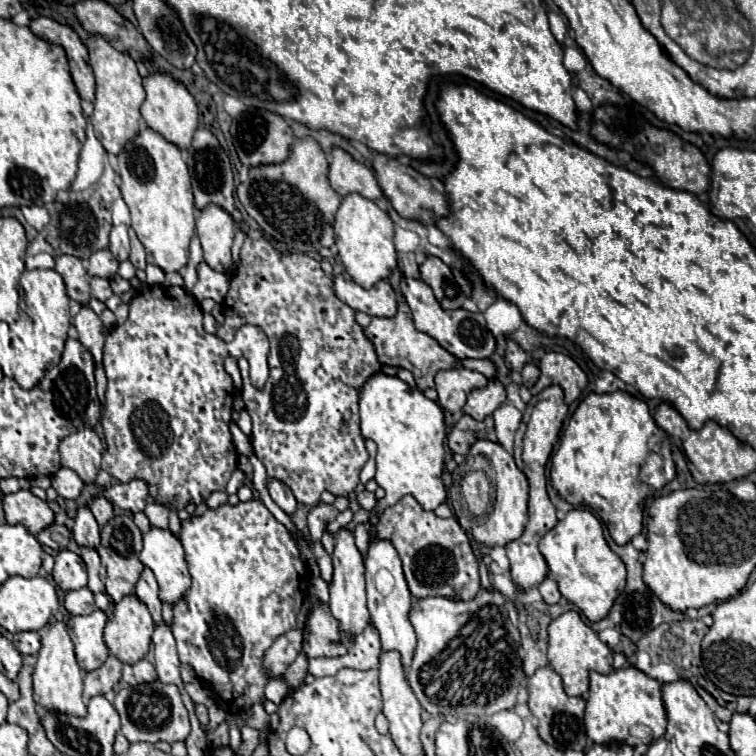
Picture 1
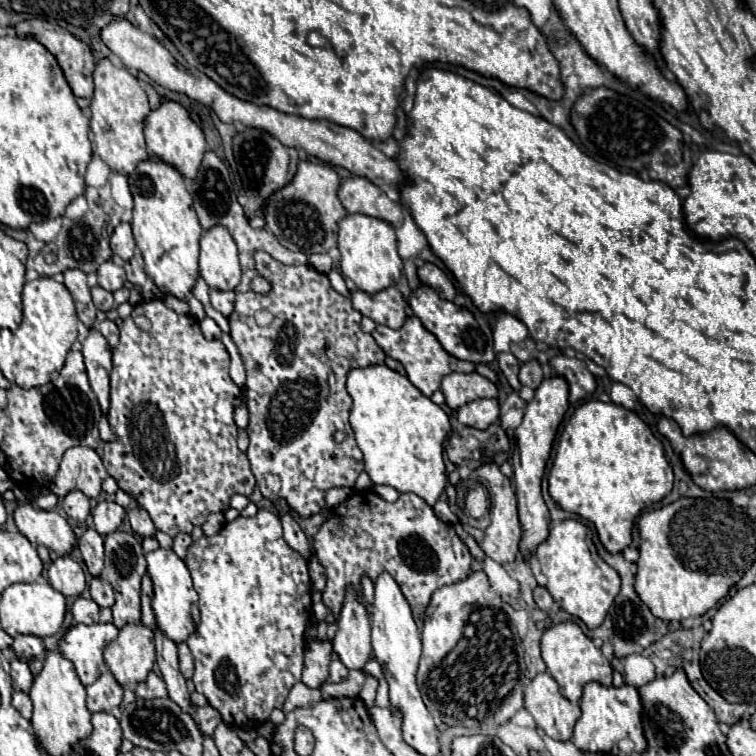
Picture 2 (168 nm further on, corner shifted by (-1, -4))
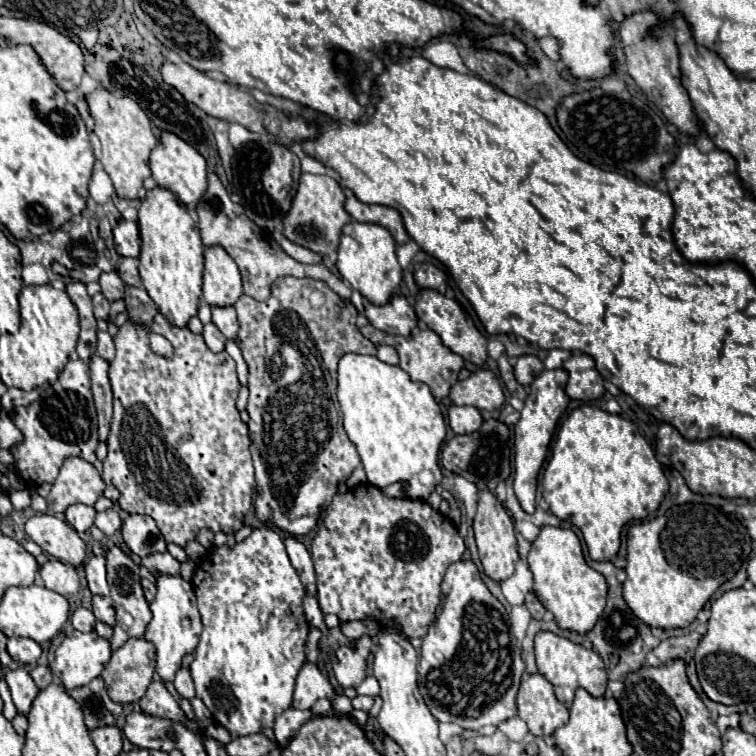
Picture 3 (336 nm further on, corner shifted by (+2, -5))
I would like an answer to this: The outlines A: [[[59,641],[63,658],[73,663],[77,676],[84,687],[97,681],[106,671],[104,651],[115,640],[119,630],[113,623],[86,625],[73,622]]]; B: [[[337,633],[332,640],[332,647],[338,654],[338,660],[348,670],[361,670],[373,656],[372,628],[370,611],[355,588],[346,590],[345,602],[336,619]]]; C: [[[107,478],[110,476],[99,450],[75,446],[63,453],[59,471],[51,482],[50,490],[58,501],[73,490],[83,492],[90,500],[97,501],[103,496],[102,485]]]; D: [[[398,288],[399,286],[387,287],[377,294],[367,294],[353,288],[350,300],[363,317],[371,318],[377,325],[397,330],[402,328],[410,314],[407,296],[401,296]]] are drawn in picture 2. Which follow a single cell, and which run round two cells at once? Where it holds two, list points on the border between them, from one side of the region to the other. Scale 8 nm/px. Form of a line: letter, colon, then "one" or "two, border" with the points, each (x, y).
A: one
B: one
C: one
D: one

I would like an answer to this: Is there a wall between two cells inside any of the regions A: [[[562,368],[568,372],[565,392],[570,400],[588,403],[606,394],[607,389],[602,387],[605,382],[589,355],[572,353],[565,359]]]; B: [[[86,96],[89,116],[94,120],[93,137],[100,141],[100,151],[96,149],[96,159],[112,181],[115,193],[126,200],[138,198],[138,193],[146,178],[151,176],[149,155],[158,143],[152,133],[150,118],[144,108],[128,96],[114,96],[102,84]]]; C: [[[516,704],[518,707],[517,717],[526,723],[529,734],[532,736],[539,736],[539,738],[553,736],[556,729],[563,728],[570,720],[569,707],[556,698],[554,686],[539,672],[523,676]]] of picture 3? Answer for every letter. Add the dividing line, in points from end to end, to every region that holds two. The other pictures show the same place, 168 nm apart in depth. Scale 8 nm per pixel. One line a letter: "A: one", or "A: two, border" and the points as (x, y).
A: one
B: one
C: one

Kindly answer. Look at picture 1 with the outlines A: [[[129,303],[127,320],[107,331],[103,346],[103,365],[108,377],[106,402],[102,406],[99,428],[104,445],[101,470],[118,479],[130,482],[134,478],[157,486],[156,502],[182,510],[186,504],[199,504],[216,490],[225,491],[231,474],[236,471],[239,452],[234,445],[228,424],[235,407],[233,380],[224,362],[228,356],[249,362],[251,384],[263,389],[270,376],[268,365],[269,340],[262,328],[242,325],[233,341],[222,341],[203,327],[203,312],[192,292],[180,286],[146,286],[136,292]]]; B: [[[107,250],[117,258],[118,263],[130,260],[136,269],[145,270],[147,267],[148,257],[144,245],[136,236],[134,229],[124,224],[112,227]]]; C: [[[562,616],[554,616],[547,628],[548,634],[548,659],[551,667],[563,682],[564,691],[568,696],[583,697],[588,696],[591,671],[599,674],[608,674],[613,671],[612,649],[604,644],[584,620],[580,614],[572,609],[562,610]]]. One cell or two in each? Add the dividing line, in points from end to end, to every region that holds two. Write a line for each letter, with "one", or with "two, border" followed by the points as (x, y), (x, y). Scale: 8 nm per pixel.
A: one
B: two, border (129, 228), (129, 244), (129, 259)
C: one

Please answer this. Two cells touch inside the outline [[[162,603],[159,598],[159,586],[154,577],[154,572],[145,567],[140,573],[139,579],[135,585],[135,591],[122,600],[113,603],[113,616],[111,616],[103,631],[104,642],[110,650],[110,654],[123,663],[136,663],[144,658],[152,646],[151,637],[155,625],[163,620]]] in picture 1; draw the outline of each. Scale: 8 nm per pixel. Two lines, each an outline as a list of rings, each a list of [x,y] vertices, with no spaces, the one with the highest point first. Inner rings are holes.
[[[145,567],[144,571],[140,573],[133,593],[138,596],[139,601],[146,604],[147,609],[150,611],[151,618],[154,620],[155,625],[158,625],[159,622],[163,620],[163,601],[159,598],[159,586],[154,577],[154,572],[152,572],[150,568]]]
[[[134,593],[113,603],[111,616],[103,631],[110,654],[123,663],[136,663],[144,658],[152,646],[155,622],[144,602]]]

